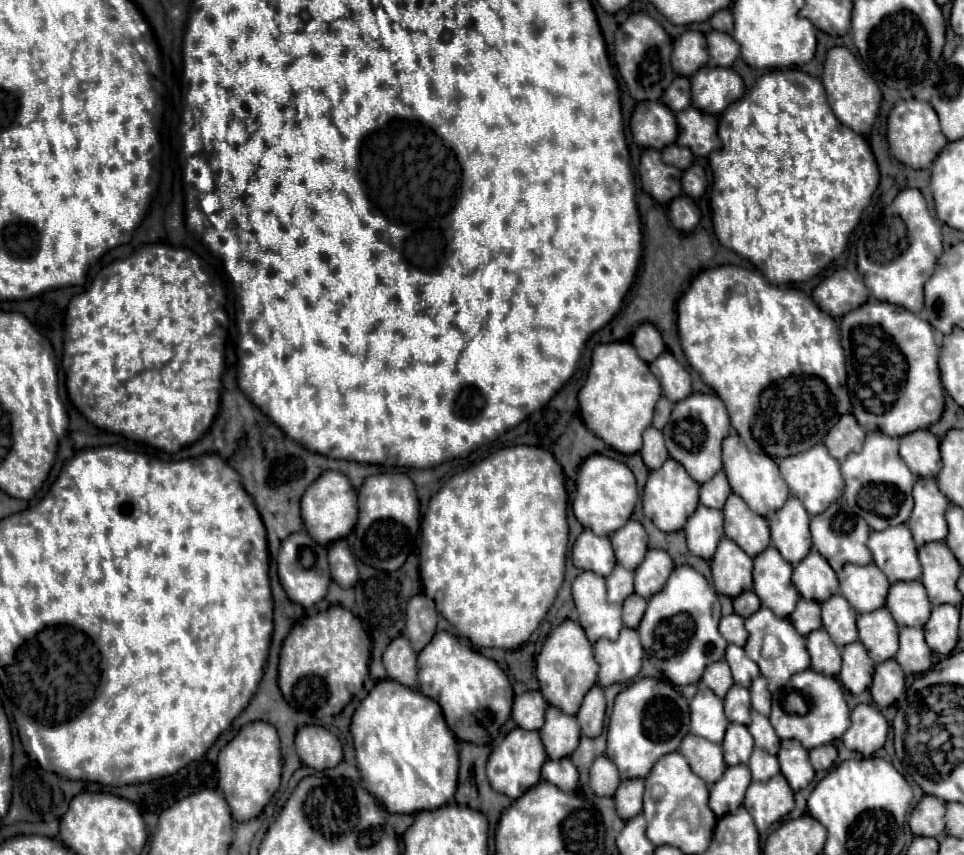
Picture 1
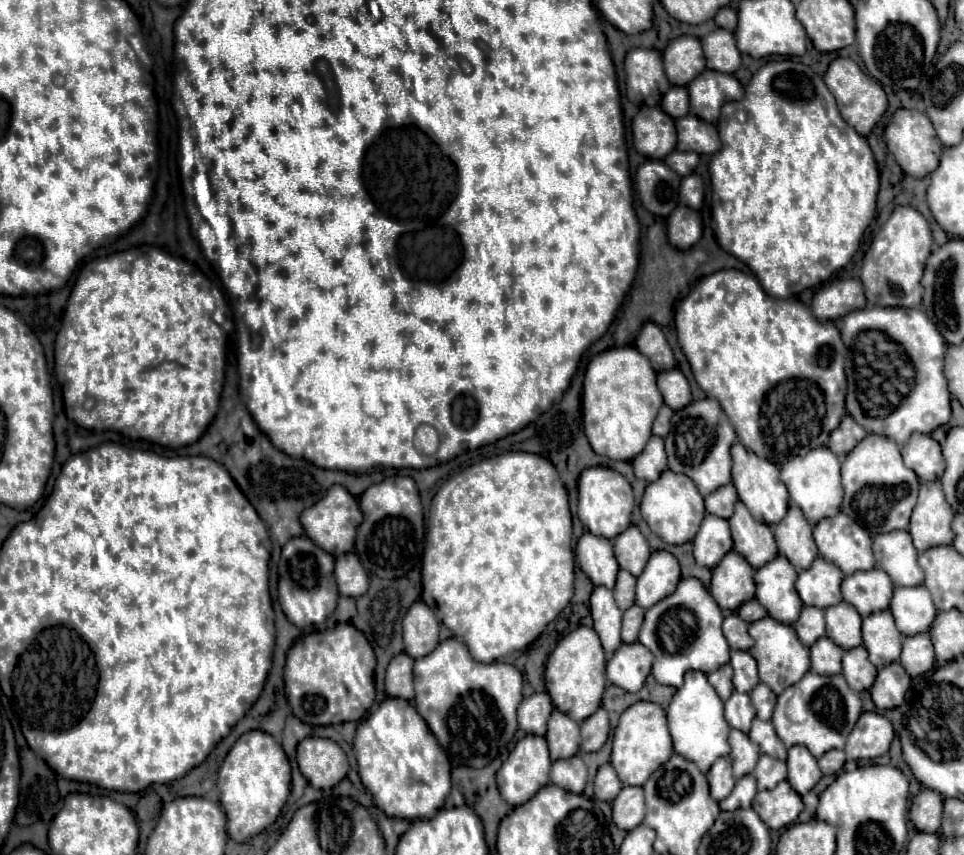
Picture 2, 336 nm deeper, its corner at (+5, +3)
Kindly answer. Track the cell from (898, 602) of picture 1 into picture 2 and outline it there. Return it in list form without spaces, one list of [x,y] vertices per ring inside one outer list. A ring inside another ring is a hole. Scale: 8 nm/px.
[[[923,586],[895,588],[889,610],[895,616],[895,624],[899,632],[903,632],[905,636],[929,632],[931,622],[937,616],[931,594]]]

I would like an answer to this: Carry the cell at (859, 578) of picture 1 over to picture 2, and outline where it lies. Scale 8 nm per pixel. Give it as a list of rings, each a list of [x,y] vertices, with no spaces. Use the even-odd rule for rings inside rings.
[[[881,568],[855,572],[843,578],[843,600],[853,604],[861,616],[883,612],[891,604],[893,582]]]

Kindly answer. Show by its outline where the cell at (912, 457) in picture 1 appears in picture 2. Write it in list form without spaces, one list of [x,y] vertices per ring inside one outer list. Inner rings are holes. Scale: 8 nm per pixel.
[[[929,434],[911,436],[911,440],[901,448],[903,462],[911,468],[921,482],[939,480],[945,470],[945,460],[941,454],[939,442],[935,442]]]

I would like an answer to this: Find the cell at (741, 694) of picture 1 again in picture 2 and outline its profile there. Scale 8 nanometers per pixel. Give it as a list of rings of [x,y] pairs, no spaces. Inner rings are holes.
[[[733,692],[731,698],[725,702],[725,720],[729,722],[729,726],[747,734],[751,730],[753,718],[755,718],[755,708],[751,704],[749,694]]]

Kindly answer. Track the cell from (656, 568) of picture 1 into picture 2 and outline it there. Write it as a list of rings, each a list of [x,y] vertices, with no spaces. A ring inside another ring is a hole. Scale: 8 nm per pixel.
[[[657,550],[651,554],[647,568],[637,578],[637,604],[641,608],[651,608],[671,592],[675,592],[675,584],[681,580],[679,562],[667,550]]]

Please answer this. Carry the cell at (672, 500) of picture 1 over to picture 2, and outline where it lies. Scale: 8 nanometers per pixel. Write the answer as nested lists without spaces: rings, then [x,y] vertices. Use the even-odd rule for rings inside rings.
[[[665,470],[657,482],[647,484],[643,500],[641,500],[641,516],[649,524],[651,532],[655,532],[667,544],[685,544],[695,538],[699,524],[705,516],[703,496],[695,488],[693,480],[683,474],[675,474]]]

